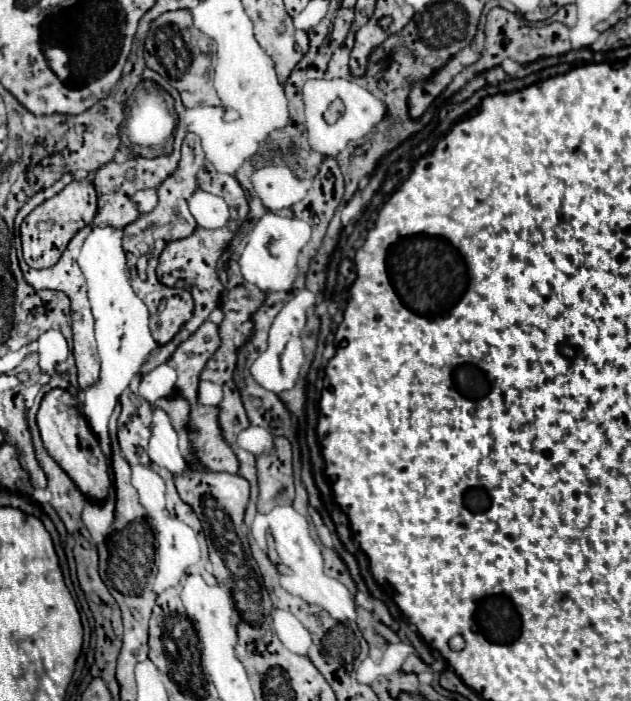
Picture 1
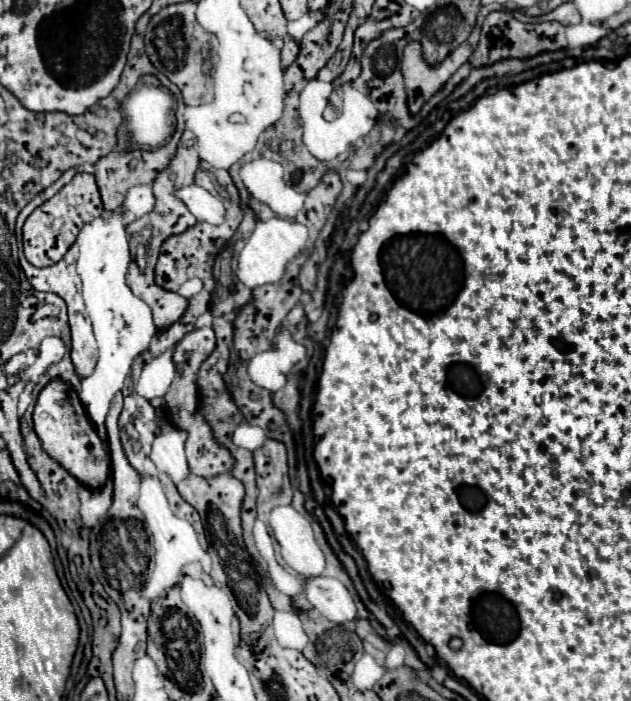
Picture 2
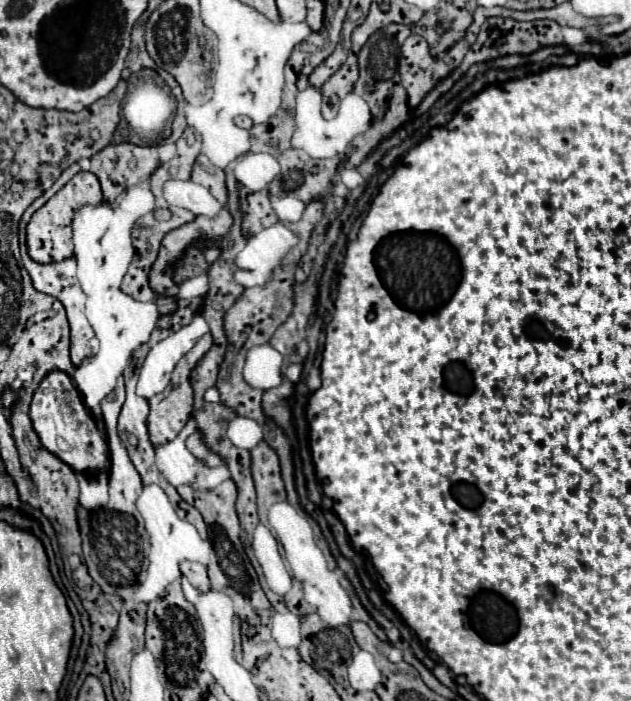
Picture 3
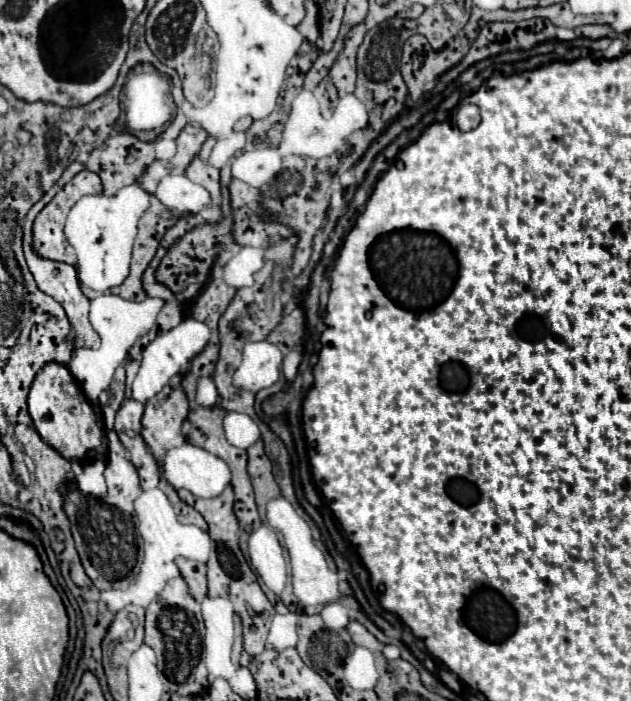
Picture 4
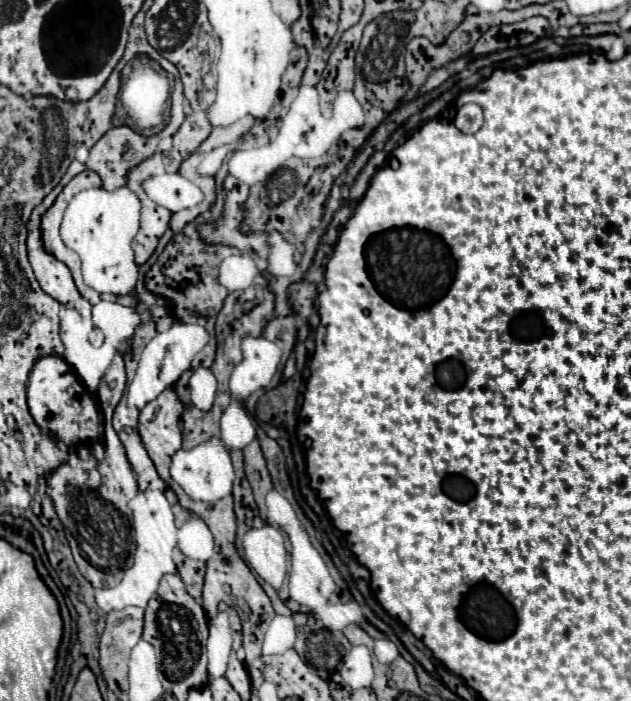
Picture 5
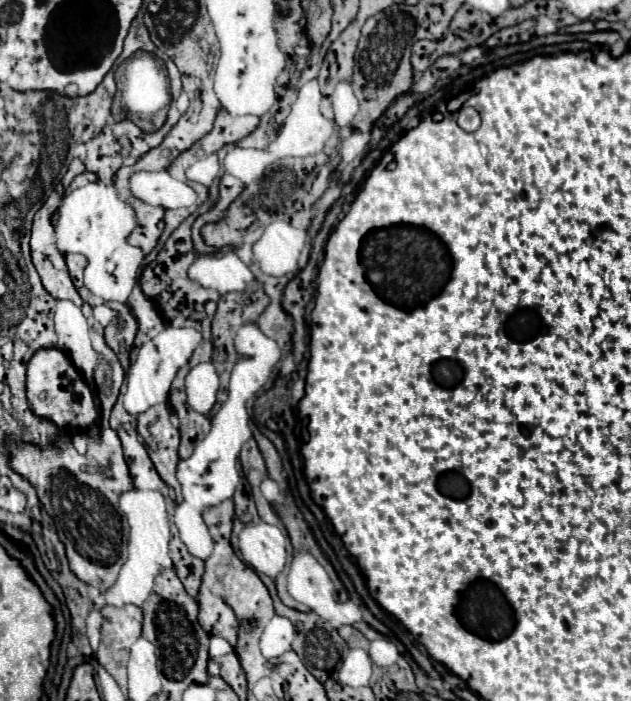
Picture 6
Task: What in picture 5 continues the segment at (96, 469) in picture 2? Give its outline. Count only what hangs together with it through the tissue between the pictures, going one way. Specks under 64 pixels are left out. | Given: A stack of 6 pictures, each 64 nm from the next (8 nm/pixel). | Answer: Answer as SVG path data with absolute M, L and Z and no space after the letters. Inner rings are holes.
M54 354L38 358L28 378L28 406L36 424L54 434L68 448L78 448L82 442L96 440L100 436L100 416L96 410L96 402L88 388L82 384L74 368Z

